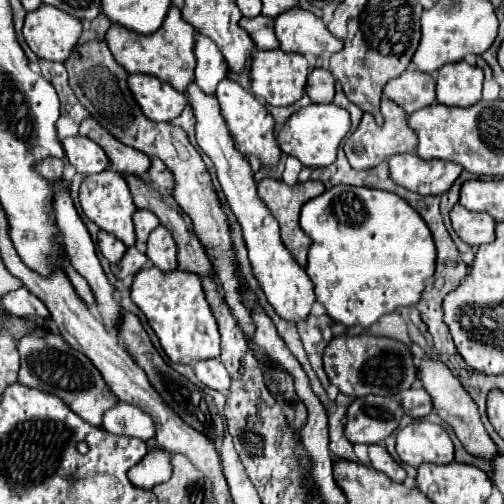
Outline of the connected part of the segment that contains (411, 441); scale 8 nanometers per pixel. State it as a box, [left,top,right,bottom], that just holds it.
[396,422,454,466]

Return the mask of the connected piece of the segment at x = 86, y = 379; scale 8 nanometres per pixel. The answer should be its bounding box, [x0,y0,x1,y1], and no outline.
[18,332,118,426]

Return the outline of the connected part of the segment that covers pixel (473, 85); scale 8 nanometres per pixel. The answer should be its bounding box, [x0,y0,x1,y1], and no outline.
[436,60,484,106]

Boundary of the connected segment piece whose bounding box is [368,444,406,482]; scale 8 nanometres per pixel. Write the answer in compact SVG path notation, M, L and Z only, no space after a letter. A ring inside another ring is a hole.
M372 444L368 446L368 458L370 458L370 466L378 472L384 472L390 480L394 482L404 482L406 472L400 464L394 462L394 458L388 454L384 444Z

